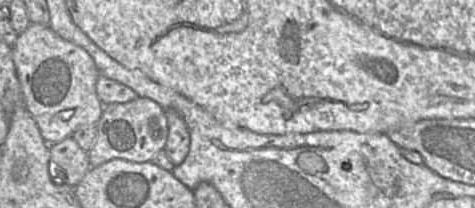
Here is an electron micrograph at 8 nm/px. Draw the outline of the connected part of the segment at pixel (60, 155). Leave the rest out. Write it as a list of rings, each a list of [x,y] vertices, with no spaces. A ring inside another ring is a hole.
[[[72,136],[50,146],[50,161],[65,173],[65,179],[55,177],[57,185],[77,186],[91,168],[89,153],[83,150]]]

